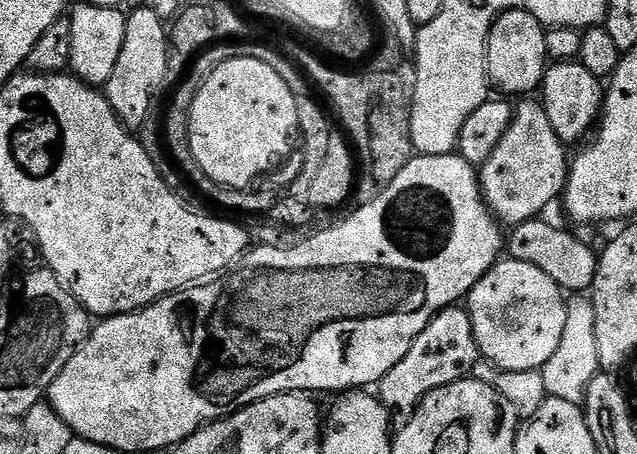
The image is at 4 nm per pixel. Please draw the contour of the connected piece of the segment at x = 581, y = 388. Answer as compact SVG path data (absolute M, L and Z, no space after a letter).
M576 292L567 299L566 328L562 332L562 344L558 352L542 368L546 392L549 398L561 398L577 404L583 403L588 396L588 386L601 373L596 339L596 317L591 297Z

